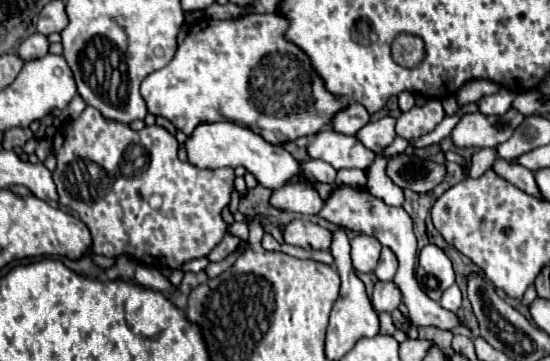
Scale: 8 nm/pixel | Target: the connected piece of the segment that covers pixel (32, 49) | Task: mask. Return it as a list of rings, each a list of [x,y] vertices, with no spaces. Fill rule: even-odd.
[[[31,34],[21,46],[19,46],[19,56],[29,62],[35,58],[43,58],[49,52],[49,40],[43,34]]]

